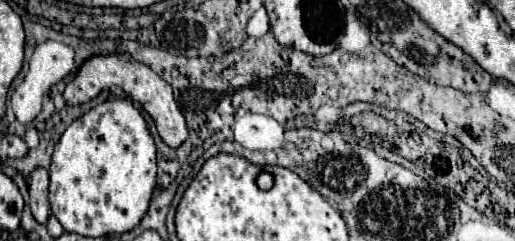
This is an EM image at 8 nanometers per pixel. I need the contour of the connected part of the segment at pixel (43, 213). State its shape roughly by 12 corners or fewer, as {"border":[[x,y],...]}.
{"border":[[48,171],[30,177],[30,209],[38,223],[50,217]]}

